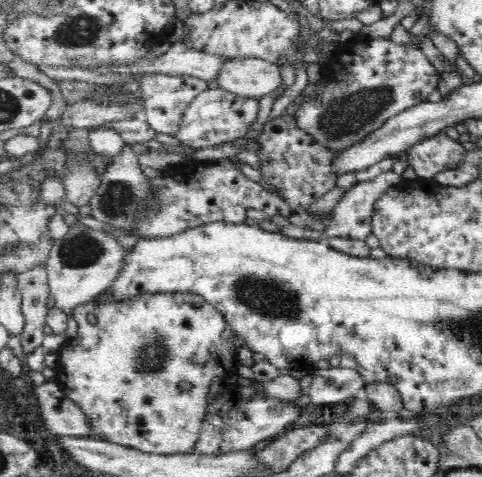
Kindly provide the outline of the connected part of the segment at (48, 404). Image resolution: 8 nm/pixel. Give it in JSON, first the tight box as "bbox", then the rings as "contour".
{"bbox":[31,378,96,439],"contour":[[[56,378],[48,379],[42,385],[32,383],[31,391],[33,391],[35,399],[37,416],[44,423],[44,428],[50,431],[50,435],[78,435],[79,437],[96,439],[92,436],[85,415],[79,411],[79,407],[73,401],[70,401],[69,397],[65,396]]]}

